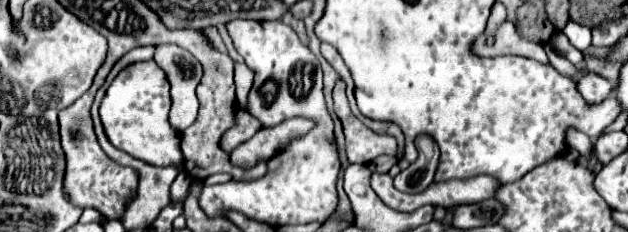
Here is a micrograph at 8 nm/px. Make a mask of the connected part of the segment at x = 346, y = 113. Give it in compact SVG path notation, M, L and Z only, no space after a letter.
M342 79L336 81L332 97L334 97L334 113L338 115L344 127L350 163L368 165L380 155L396 155L396 139L392 135L374 133L352 115L346 99L346 83Z

